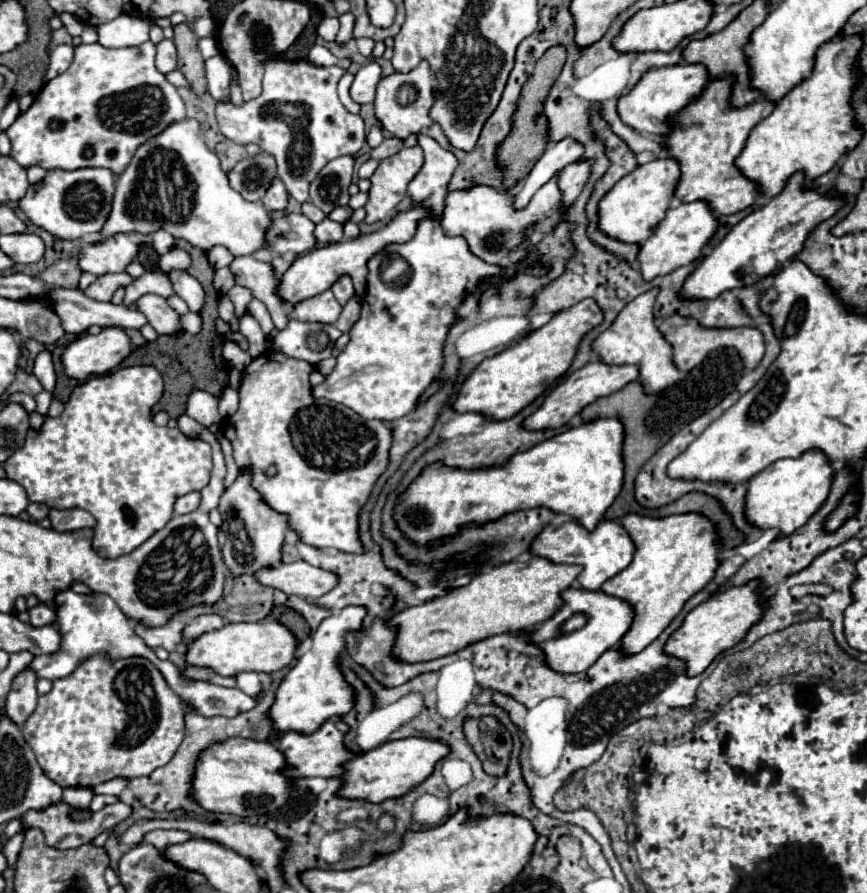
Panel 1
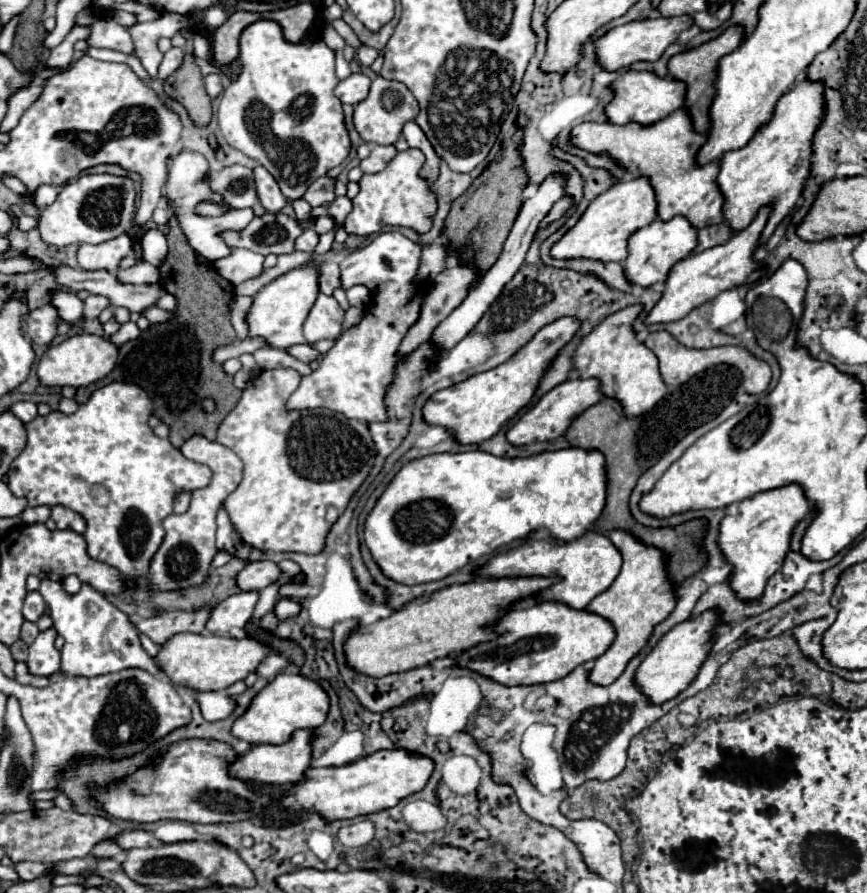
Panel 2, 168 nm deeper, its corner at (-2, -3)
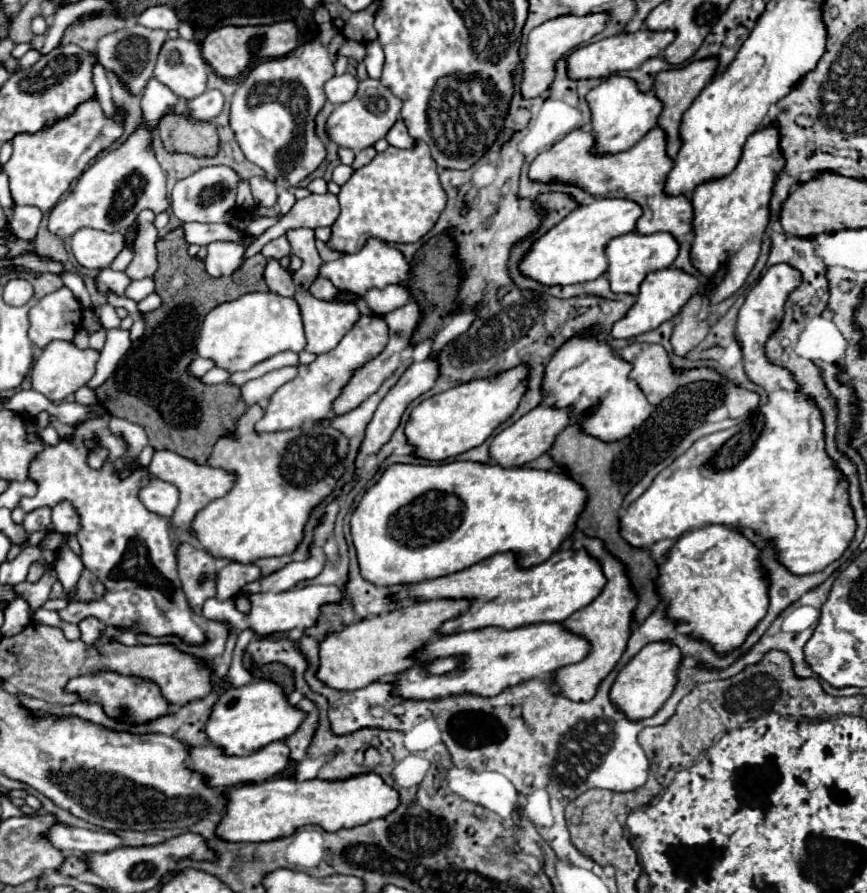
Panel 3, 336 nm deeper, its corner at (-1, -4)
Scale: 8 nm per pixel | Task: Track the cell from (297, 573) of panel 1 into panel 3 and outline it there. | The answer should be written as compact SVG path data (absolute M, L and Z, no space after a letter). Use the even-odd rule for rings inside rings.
M228 563L216 573L216 585L218 585L218 599L230 599L236 591L240 591L246 583L252 583L260 579L260 569L250 563L250 565L240 565L240 563Z

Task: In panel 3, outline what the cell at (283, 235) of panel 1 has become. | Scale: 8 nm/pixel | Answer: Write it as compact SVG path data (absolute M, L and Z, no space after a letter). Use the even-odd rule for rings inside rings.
M182 223L182 231L184 231L184 239L188 243L196 243L196 245L208 245L212 241L236 241L240 245L250 245L254 239L246 237L240 239L240 233L232 227L228 227L226 223L218 223L218 225L204 225L204 223Z

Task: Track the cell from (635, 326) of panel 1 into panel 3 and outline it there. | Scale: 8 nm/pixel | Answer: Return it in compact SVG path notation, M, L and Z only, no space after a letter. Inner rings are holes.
M580 335L564 343L546 365L542 395L554 397L554 409L570 409L570 423L578 425L582 433L604 443L620 441L634 433L652 413L640 387L628 379L630 369L608 345L590 339L590 335Z

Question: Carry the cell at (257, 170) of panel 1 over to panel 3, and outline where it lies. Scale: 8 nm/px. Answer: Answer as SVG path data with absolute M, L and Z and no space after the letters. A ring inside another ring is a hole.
M206 167L196 171L194 175L180 179L170 195L172 213L182 221L198 221L198 223L228 223L236 209L236 185L240 177L230 167Z

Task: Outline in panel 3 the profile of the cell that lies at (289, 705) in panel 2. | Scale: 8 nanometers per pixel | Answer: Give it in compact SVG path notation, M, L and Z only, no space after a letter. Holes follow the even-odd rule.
M258 681L248 683L244 687L230 687L220 693L218 701L212 705L208 721L206 721L206 735L212 745L220 747L224 755L248 755L272 741L282 741L300 723L304 721L304 713L292 707L284 695L284 691L272 681Z

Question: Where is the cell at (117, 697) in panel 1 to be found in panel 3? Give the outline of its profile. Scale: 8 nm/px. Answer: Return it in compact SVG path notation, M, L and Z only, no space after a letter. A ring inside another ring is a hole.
M102 671L90 677L76 677L68 683L66 689L76 691L82 699L90 699L92 693L98 695L104 711L110 717L126 721L126 723L146 723L148 719L156 719L156 715L166 715L168 711L174 711L174 707L170 707L164 701L164 697L160 695L160 689L152 681L142 681L136 677L126 677L126 675L118 675L110 671Z

